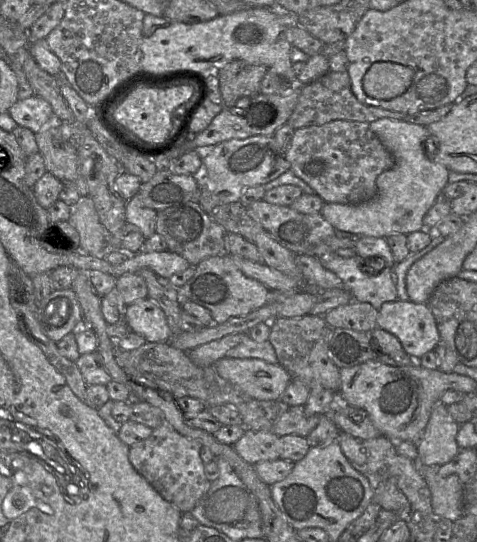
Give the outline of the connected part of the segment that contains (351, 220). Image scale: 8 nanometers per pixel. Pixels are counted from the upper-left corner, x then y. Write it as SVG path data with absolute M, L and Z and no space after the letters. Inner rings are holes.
M381 118L370 123L370 129L380 139L382 144L392 153L395 159L393 168L382 172L376 179L377 194L370 200L358 204L339 204L325 202L321 214L335 230L352 233L356 237L387 237L394 233L408 235L423 228L423 218L434 204L436 198L443 193L449 183L450 170L436 163L427 156L426 139L430 133L426 126L413 124L405 120Z

